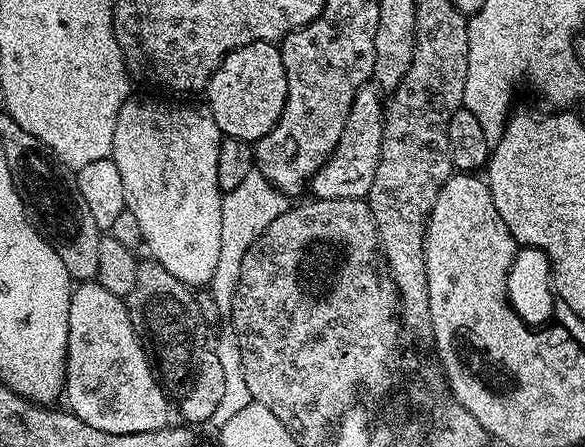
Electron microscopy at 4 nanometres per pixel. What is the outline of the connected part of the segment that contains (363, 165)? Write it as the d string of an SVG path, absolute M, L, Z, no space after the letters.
M372 81L365 83L362 90L354 97L350 113L346 117L346 125L342 129L342 137L311 184L310 191L313 191L311 194L315 198L364 199L367 196L370 185L374 185L374 173L378 169L378 161L382 153L386 103L380 98L382 92Z

